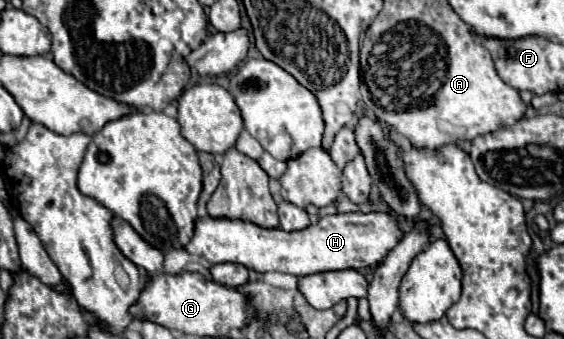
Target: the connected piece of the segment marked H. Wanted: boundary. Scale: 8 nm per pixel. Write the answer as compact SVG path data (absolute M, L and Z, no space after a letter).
M348 212L324 216L298 232L284 232L280 228L260 228L252 222L228 218L198 218L194 238L186 246L188 252L200 254L212 264L240 262L256 272L284 272L294 276L308 276L332 270L360 270L378 266L390 250L404 238L396 216L390 212Z

